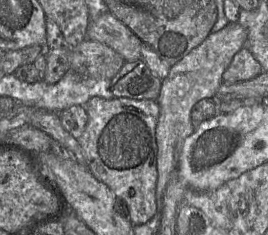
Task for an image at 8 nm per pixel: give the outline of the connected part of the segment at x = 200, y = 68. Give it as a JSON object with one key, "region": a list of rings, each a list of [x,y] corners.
{"region":[[[229,22],[223,29],[211,32],[200,45],[172,65],[168,76],[162,80],[161,92],[157,99],[160,114],[156,128],[158,146],[156,202],[159,217],[166,187],[173,175],[177,173],[179,155],[184,141],[196,130],[191,119],[192,109],[197,102],[204,98],[215,98],[223,82],[224,71],[235,54],[246,46],[246,40],[246,29],[238,22]]]}

